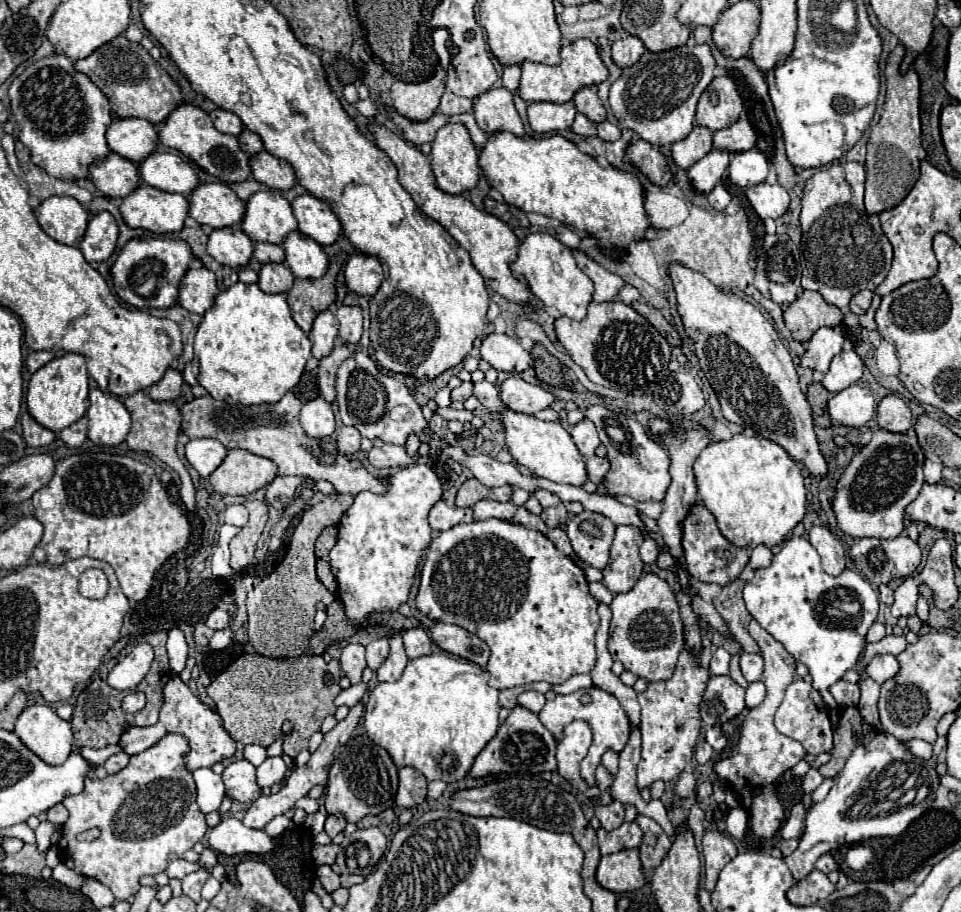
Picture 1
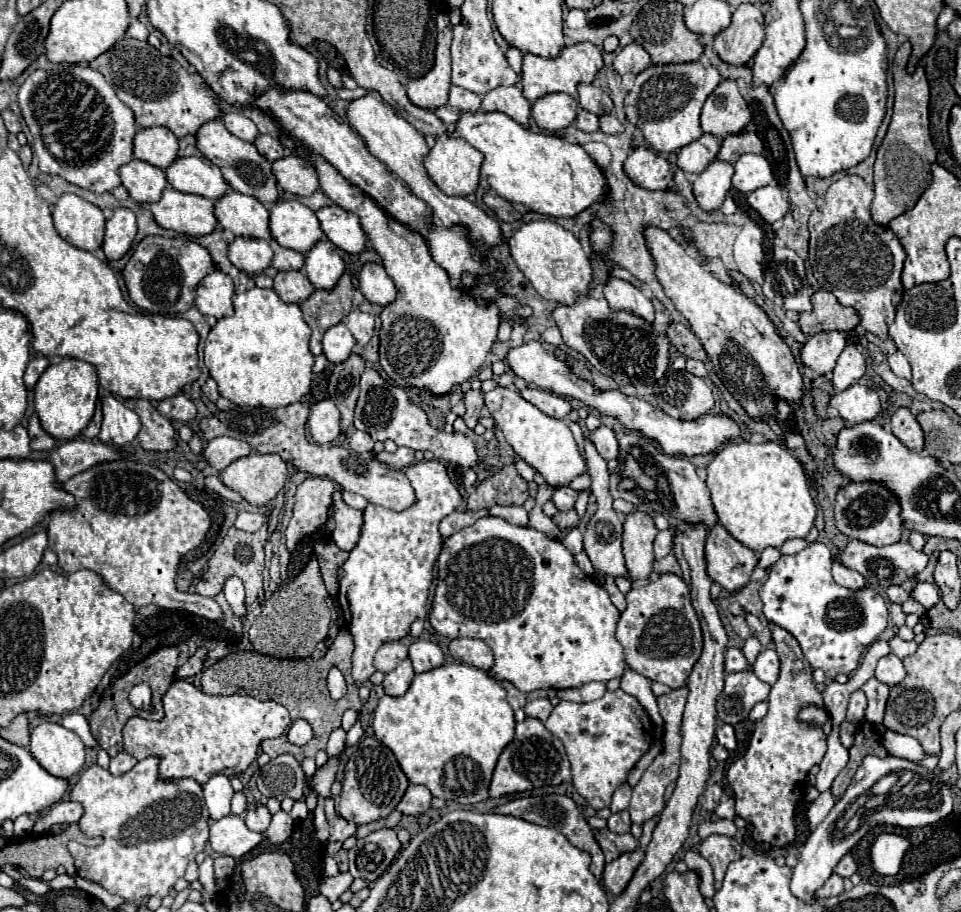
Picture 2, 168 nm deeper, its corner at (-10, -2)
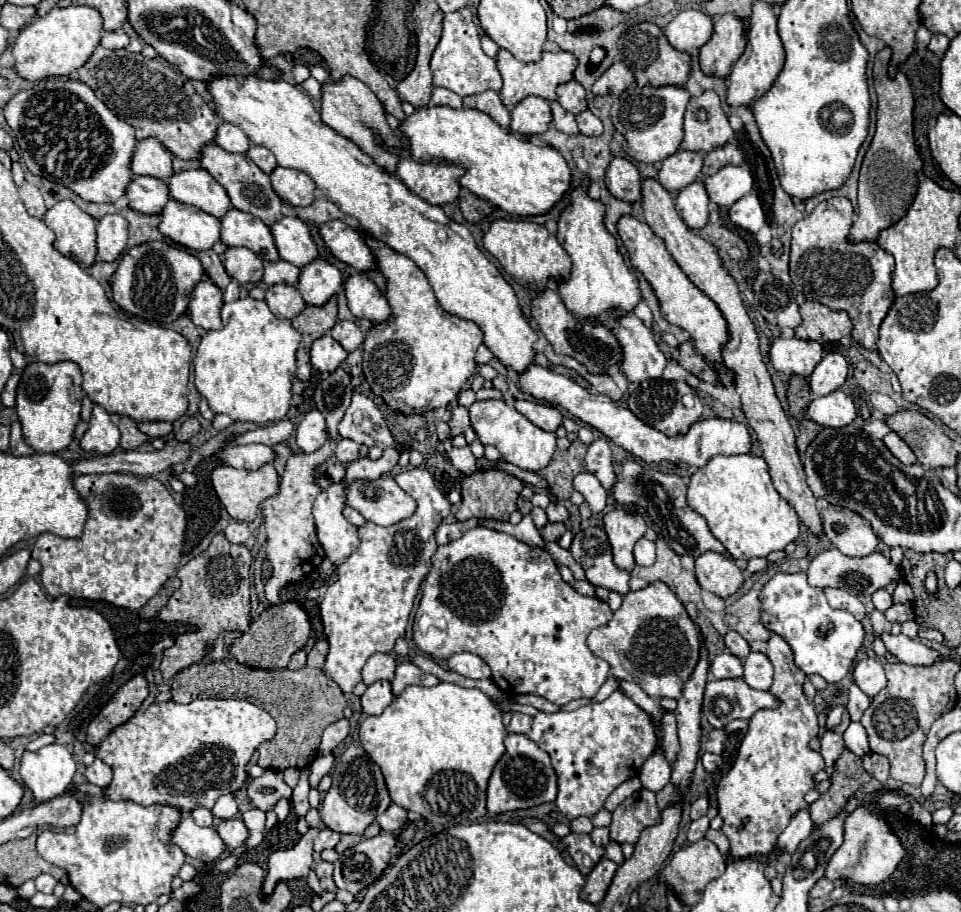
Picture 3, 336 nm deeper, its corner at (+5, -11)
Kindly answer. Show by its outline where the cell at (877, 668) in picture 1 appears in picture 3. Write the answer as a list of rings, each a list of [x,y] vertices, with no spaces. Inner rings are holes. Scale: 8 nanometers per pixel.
[[[861,659],[853,669],[853,681],[855,685],[869,697],[875,697],[885,685],[885,671],[883,665],[877,659]]]

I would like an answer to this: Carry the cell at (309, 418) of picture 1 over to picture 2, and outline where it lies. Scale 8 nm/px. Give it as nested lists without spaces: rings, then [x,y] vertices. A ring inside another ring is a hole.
[[[322,400],[312,406],[308,430],[318,444],[330,444],[340,434],[340,410],[332,400]]]

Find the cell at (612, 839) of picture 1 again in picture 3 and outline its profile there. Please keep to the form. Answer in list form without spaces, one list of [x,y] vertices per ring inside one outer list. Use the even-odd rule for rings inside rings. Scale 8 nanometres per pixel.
[[[569,833],[567,837],[561,839],[561,843],[565,845],[569,857],[573,859],[573,865],[579,869],[581,875],[589,875],[591,869],[599,863],[599,859],[603,857],[603,849],[593,845],[589,835],[577,835],[577,833]]]

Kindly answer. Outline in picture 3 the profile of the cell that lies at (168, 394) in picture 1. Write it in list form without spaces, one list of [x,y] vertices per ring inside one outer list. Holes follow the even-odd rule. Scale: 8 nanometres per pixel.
[[[153,421],[153,423],[139,423],[137,425],[141,433],[145,433],[147,437],[167,437],[173,431],[171,423],[165,421]]]

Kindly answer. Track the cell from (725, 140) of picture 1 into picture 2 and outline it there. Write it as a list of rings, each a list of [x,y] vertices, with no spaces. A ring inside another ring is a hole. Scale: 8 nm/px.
[[[740,132],[740,134],[730,134],[728,138],[724,138],[722,148],[718,152],[718,160],[724,162],[736,162],[736,158],[740,158],[742,154],[762,154],[764,144],[762,140],[754,134],[754,132]]]

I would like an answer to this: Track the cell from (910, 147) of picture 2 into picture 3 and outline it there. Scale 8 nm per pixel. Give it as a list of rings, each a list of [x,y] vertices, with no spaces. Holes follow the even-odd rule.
[[[883,47],[875,55],[873,79],[879,99],[877,107],[877,131],[873,135],[871,147],[867,149],[859,175],[859,217],[849,231],[849,241],[875,241],[877,235],[895,225],[911,207],[917,193],[917,172],[923,162],[915,146],[913,131],[914,97],[907,76],[898,72],[895,79],[887,75],[887,63],[891,59],[891,49]]]

